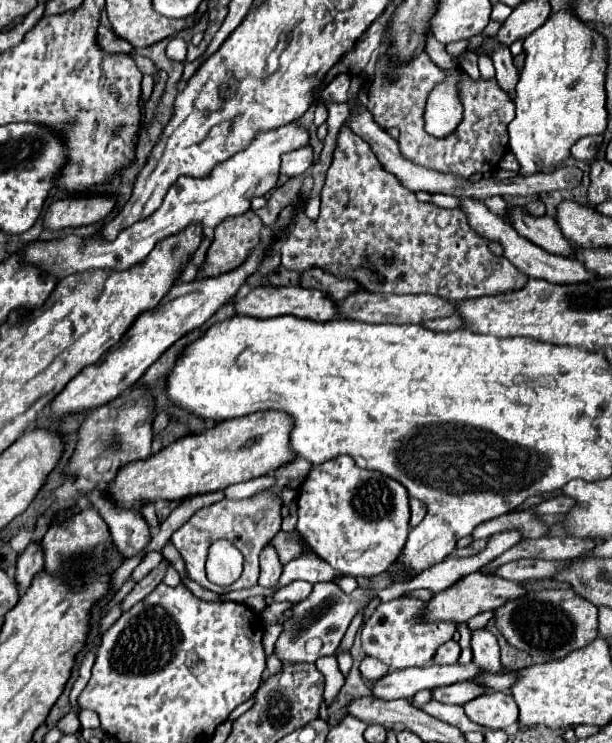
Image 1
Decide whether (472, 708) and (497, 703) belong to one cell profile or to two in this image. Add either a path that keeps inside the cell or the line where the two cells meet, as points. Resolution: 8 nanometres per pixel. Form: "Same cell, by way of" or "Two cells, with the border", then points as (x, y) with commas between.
Same cell, by way of (485, 702)

